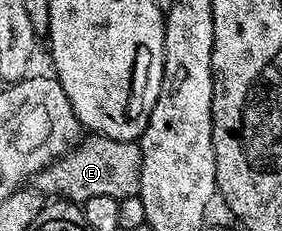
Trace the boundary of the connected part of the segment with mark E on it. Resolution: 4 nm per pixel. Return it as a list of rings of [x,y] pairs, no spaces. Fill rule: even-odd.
[[[90,134],[70,152],[42,168],[32,178],[33,187],[44,196],[59,198],[71,203],[83,204],[88,198],[124,197],[137,195],[142,165],[141,145],[137,141],[109,139],[106,136]]]

